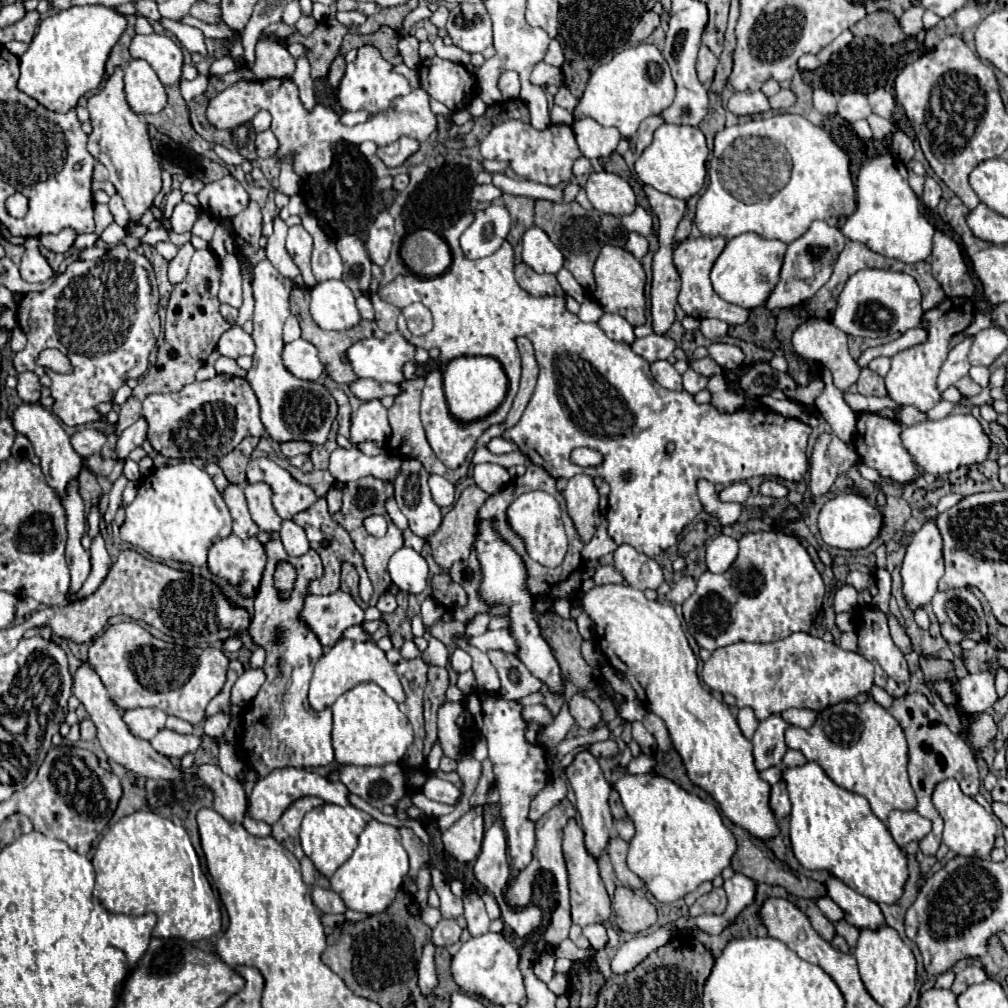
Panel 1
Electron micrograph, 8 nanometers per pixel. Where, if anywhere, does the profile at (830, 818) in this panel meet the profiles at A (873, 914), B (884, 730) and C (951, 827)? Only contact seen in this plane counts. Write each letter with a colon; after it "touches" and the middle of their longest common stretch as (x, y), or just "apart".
A: touches (855, 889)
B: touches (849, 790)
C: apart

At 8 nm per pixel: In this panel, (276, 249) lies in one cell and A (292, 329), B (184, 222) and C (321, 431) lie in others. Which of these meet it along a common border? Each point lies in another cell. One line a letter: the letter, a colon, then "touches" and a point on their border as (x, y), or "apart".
A: apart
B: apart
C: touches (277, 270)

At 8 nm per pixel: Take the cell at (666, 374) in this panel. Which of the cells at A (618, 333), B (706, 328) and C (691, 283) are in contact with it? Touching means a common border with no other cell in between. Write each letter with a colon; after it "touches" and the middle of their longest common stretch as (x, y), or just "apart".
A: apart
B: apart
C: apart

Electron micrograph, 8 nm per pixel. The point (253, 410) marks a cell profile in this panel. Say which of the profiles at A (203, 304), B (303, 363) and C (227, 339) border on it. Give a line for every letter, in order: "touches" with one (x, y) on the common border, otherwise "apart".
A: touches (162, 393)
B: apart
C: apart

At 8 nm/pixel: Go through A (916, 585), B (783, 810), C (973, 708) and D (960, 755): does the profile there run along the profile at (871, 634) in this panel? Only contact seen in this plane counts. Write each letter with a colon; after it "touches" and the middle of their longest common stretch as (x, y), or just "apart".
A: apart
B: apart
C: apart
D: touches (900, 695)

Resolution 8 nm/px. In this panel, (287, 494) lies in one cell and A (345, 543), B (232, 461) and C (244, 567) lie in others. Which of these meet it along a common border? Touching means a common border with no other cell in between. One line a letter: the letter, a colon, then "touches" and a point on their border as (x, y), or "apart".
A: touches (306, 509)
B: touches (245, 469)
C: apart

